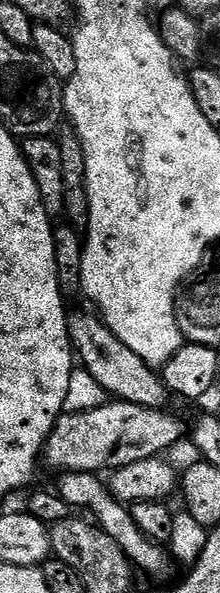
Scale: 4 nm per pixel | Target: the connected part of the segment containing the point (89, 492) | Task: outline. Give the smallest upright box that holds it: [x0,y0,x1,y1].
[60,472,168,576]

